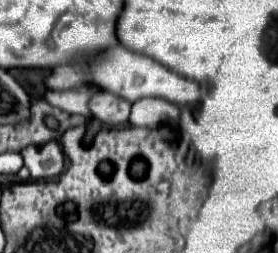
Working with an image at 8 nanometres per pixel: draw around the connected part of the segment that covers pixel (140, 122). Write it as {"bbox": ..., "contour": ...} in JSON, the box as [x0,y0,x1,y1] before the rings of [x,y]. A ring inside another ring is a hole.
{"bbox":[131,98,179,128],"contour":[[[143,98],[133,102],[131,126],[155,128],[163,120],[179,120],[179,108],[163,98]]]}

